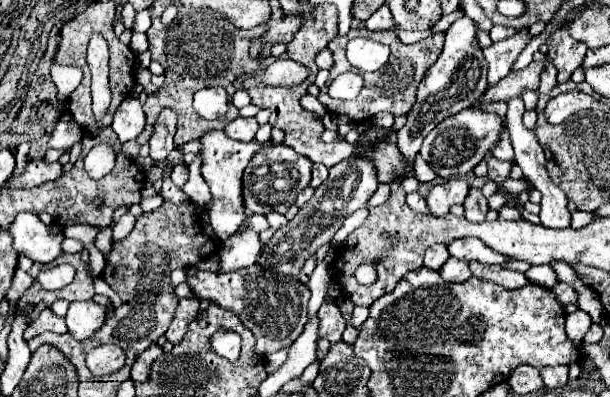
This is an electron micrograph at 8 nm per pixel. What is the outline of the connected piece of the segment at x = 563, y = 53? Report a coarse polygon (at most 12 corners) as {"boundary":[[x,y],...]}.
{"boundary":[[566,28],[548,40],[548,58],[558,82],[568,82],[580,68],[588,46]]}

